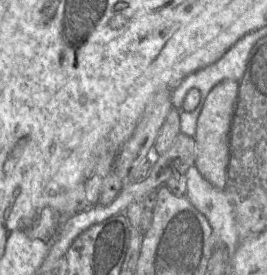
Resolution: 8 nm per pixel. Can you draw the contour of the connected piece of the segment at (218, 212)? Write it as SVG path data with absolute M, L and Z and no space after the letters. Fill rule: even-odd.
M191 166L185 176L185 196L209 221L215 248L225 246L230 253L235 253L240 240L233 205L226 191L215 188L201 175L196 166Z

